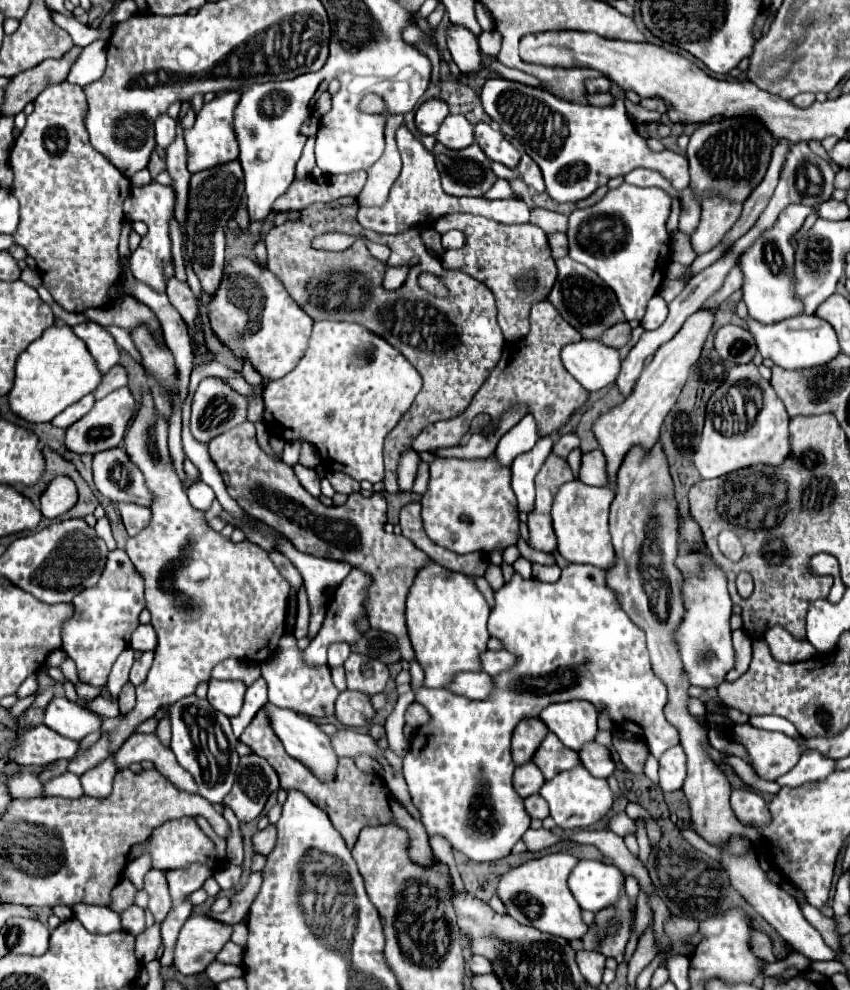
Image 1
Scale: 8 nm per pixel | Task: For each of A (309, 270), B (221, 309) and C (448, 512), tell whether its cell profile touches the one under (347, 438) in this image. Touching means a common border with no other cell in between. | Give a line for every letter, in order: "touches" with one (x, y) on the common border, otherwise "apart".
A: touches (403, 357)
B: touches (301, 356)
C: apart

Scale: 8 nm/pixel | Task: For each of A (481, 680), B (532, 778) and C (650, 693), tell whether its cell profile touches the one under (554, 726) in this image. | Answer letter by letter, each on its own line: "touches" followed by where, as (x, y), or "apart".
A: apart
B: apart
C: touches (569, 700)

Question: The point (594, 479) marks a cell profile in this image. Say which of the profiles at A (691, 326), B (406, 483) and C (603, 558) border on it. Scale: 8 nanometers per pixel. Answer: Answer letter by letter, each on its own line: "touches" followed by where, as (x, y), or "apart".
A: touches (605, 466)
B: apart
C: touches (589, 484)

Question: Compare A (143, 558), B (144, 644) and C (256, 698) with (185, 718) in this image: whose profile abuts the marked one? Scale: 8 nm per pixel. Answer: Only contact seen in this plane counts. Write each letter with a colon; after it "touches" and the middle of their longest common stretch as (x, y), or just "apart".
A: touches (181, 698)
B: apart
C: touches (232, 730)

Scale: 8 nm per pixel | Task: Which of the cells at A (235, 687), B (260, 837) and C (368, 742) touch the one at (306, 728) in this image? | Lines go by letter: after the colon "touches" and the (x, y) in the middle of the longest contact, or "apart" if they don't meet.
A: apart
B: apart
C: touches (332, 747)

